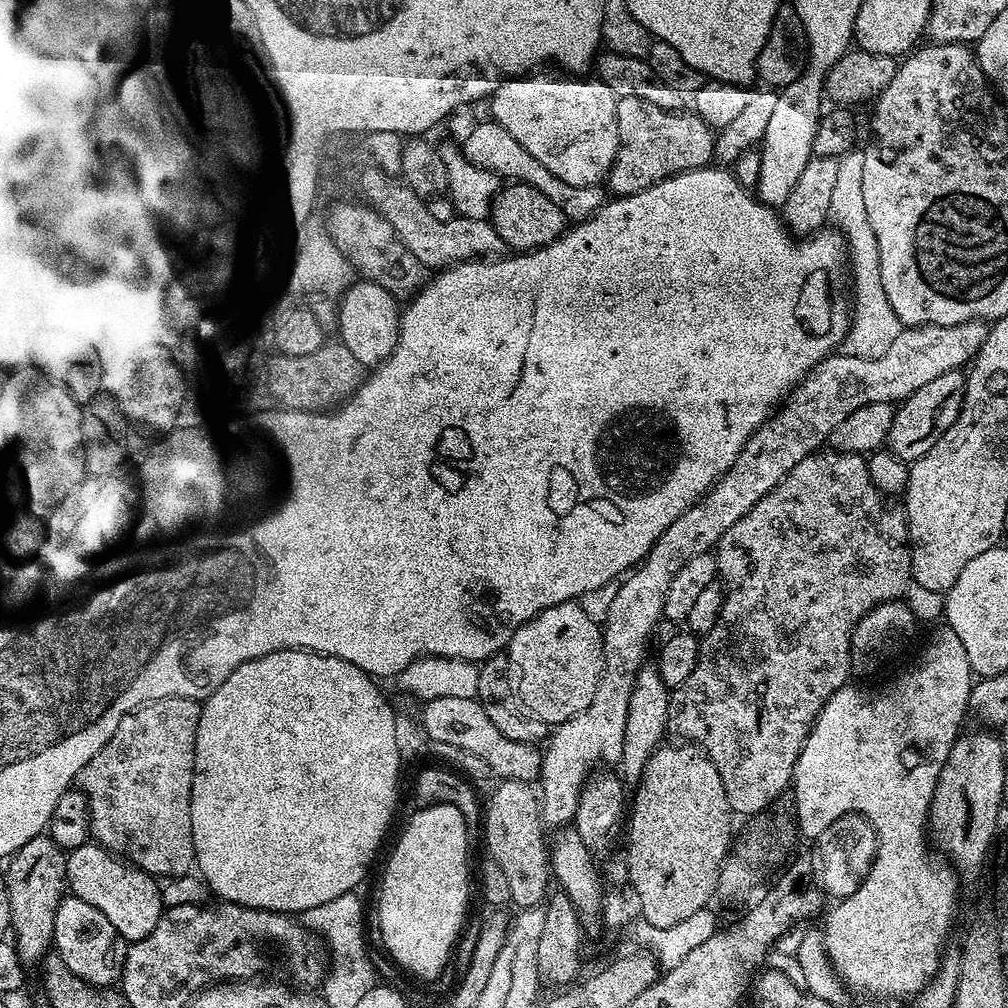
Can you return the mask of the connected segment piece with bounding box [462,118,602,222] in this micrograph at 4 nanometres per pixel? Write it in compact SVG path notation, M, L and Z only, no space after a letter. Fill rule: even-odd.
M485 118L481 124L480 121L473 123L470 134L463 139L462 144L464 144L462 151L473 167L495 172L505 181L529 184L542 190L542 194L546 194L546 198L550 198L550 202L554 202L554 206L558 206L558 210L562 210L562 214L569 221L589 220L600 209L602 197L600 197L601 189L599 187L570 186L568 183L562 182L562 178L550 174L550 170L546 166L542 166L538 162L538 158L534 158L534 154L530 154L526 150L526 146L522 146L522 142L518 142L518 138L512 137L510 130L506 130L491 118Z

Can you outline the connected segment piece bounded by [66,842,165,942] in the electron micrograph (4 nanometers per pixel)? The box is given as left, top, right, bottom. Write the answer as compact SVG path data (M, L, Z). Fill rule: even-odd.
M89 842L71 849L67 853L66 874L68 875L68 892L90 902L106 919L110 926L125 941L141 940L158 926L160 913L165 904L161 900L161 885L140 868L136 868L119 856L107 852L101 844Z

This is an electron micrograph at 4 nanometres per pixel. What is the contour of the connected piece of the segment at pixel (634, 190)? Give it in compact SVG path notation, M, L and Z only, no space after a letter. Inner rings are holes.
M631 94L621 95L618 99L618 138L620 146L613 164L606 177L606 185L613 197L633 196L658 182L695 168L706 168L713 163L717 133L695 111L684 110L667 112L662 106L654 106L654 102L646 102L646 98L638 98Z

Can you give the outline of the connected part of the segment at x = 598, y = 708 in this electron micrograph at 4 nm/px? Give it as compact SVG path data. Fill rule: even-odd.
M983 320L962 322L958 326L927 324L921 328L904 328L898 334L898 338L890 342L890 350L886 350L886 354L873 360L843 354L828 356L818 367L809 372L801 384L796 385L788 393L783 403L768 417L768 421L744 443L744 449L738 454L734 466L730 466L730 470L726 470L726 474L712 485L712 489L695 506L688 508L686 514L679 516L661 534L658 542L654 542L654 546L640 561L635 571L623 577L624 585L621 583L617 587L614 603L610 605L610 614L602 625L604 674L598 682L598 690L594 690L594 698L586 710L574 714L574 718L557 724L551 729L546 741L548 749L545 747L542 752L538 777L540 819L549 829L559 830L575 821L584 784L597 769L601 766L619 765L622 758L622 744L626 738L627 715L630 714L630 696L634 694L634 682L640 669L645 667L647 660L644 659L648 656L648 643L651 642L656 627L662 624L666 590L670 590L670 582L674 574L678 574L678 570L686 566L690 558L698 558L698 554L712 552L719 545L722 534L726 534L726 530L730 530L730 526L734 526L734 522L738 522L738 518L746 515L758 501L766 498L766 494L770 494L774 486L783 482L786 474L790 474L790 470L794 470L794 466L798 466L802 458L811 456L817 451L827 441L834 426L842 426L842 422L846 422L846 418L850 418L854 410L862 410L862 406L870 406L870 402L886 402L895 405L910 394L914 394L914 390L926 386L926 382L934 382L938 374L963 369L965 365L975 360L982 342L986 342L988 330L989 325Z

